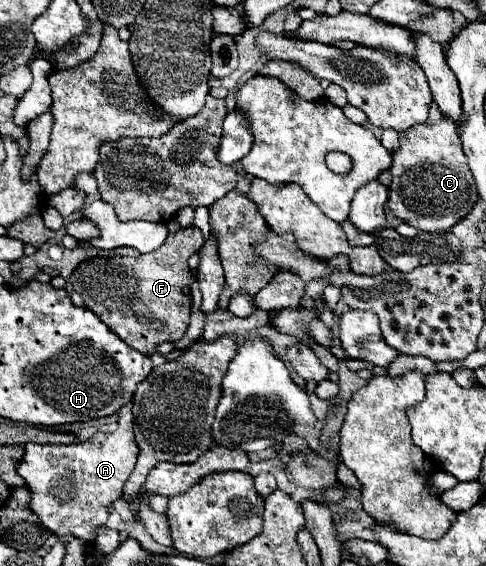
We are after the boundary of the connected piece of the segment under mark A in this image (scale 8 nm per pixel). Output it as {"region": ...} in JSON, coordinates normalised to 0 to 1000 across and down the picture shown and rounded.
{"region":[[[263,710],[243,726],[243,760],[230,767],[202,767],[148,788],[49,788],[37,837],[66,869],[58,894],[119,951],[144,943],[189,958],[198,951],[198,933],[218,926],[222,890],[251,876],[251,859],[272,837],[288,802],[288,788],[276,777],[272,719],[274,712]]]}

